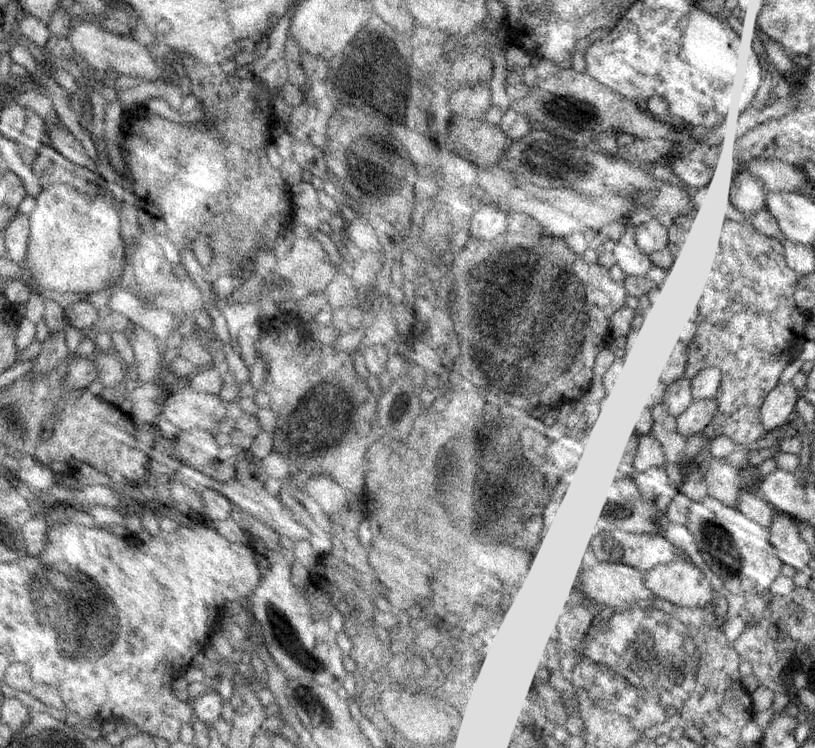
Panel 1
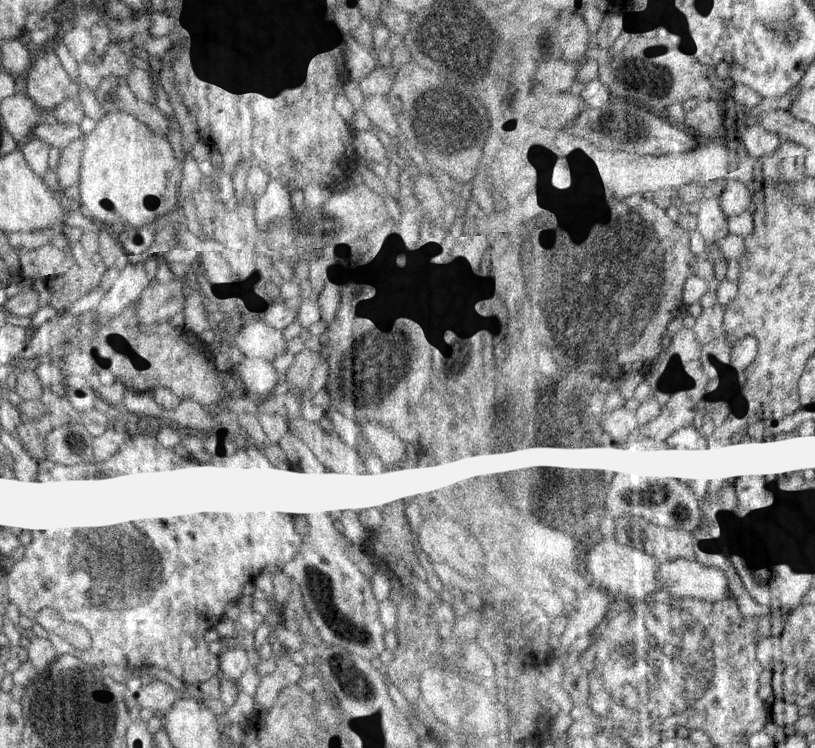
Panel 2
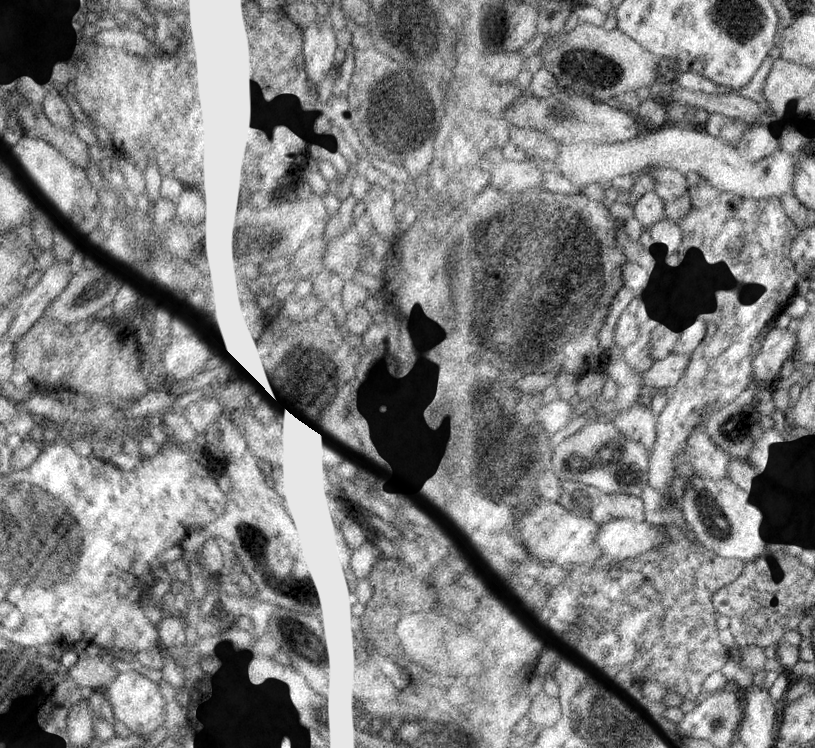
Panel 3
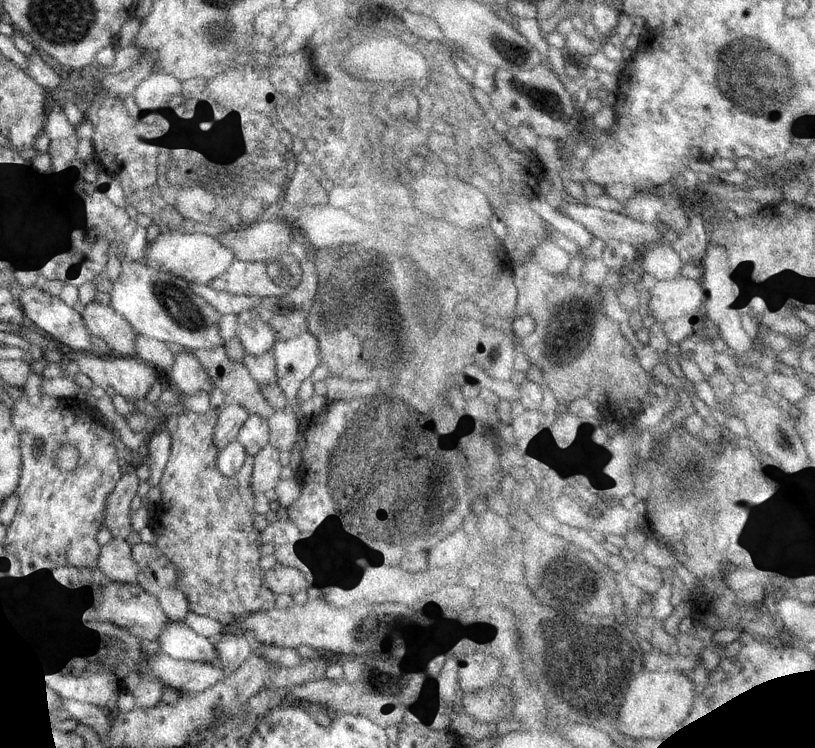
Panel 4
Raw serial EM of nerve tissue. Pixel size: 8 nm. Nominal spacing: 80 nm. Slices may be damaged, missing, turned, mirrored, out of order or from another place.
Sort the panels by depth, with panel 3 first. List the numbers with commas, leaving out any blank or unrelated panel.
3, 2, 1, 4

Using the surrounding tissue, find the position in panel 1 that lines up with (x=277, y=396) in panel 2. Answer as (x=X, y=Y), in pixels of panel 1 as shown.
(x=213, y=464)

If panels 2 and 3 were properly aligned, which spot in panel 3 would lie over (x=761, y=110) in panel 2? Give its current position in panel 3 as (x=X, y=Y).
(x=717, y=98)

